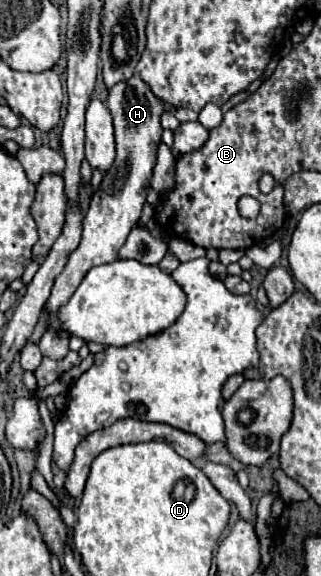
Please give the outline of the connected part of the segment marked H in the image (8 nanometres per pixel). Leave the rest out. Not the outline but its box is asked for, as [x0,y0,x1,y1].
[39,75,165,359]

